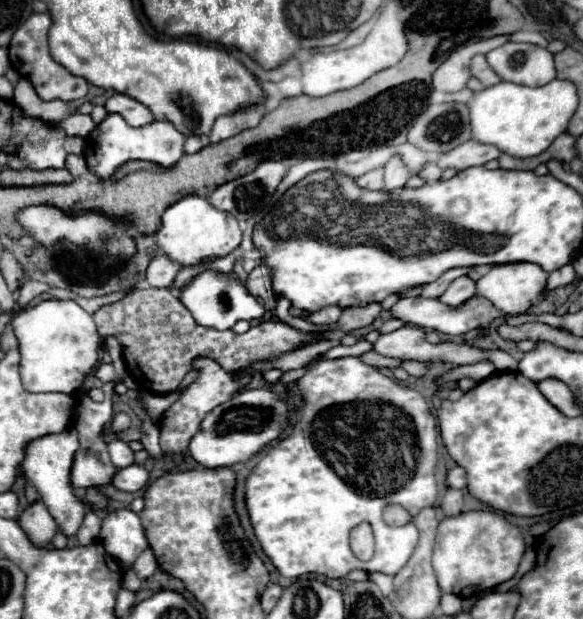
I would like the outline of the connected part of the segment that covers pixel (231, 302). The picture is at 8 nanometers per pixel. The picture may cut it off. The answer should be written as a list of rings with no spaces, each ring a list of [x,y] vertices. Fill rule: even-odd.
[[[205,270],[199,274],[187,288],[181,290],[181,302],[189,308],[195,322],[201,326],[209,326],[215,330],[227,330],[233,328],[239,320],[257,320],[263,318],[265,306],[259,302],[257,296],[253,296],[239,280],[235,280],[229,274],[217,274],[211,270]]]

